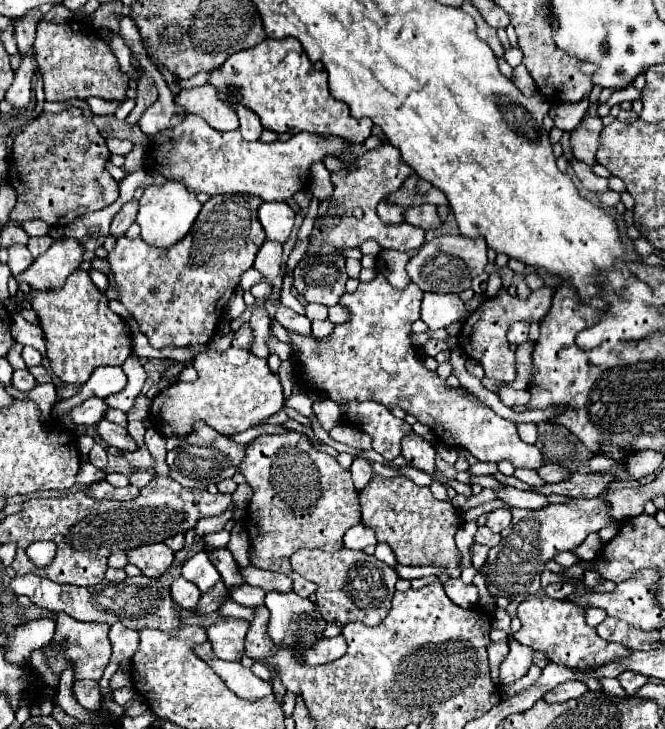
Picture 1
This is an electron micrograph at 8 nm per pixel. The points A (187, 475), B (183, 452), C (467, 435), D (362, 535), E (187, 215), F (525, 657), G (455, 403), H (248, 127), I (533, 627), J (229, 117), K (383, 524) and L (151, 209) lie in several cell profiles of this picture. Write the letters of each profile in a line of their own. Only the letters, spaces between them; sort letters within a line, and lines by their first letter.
A B
C G
D
E L
F
H
I
J
K

